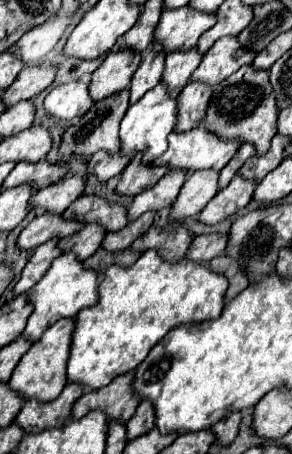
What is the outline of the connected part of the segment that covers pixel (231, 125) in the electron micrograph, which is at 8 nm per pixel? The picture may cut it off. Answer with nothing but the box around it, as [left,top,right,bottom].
[204,66,276,154]

